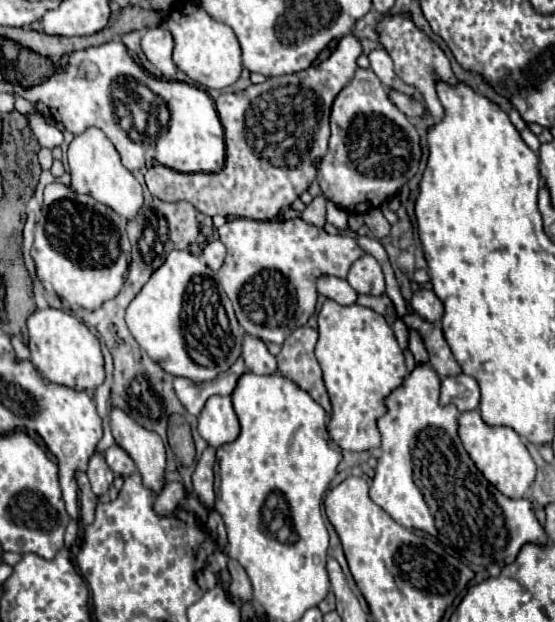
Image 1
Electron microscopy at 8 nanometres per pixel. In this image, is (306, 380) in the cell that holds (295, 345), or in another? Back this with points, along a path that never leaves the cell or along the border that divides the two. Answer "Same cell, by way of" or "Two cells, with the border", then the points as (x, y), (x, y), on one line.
Same cell, by way of (304, 359)

